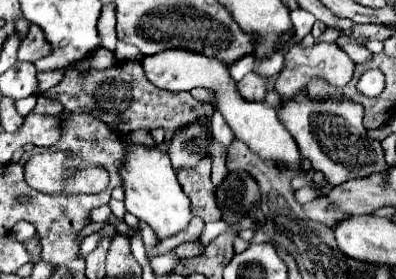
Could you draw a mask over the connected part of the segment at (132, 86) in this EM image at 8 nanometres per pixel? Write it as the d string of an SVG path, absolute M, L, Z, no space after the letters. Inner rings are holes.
M122 62L108 70L90 70L86 76L80 76L74 70L68 70L60 84L56 84L52 90L44 92L44 96L58 100L64 106L64 112L82 112L100 118L106 124L118 124L122 130L154 130L162 128L168 136L172 136L180 126L190 126L192 122L212 122L212 104L198 102L192 98L190 92L168 92L152 86L148 78L144 76L140 62Z

